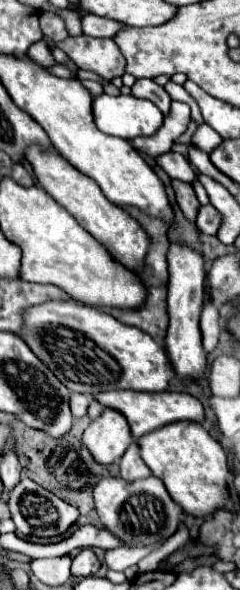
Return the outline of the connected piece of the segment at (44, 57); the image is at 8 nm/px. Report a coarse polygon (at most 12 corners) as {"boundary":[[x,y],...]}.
{"boundary":[[45,39],[33,43],[27,53],[43,67],[57,65]]}

